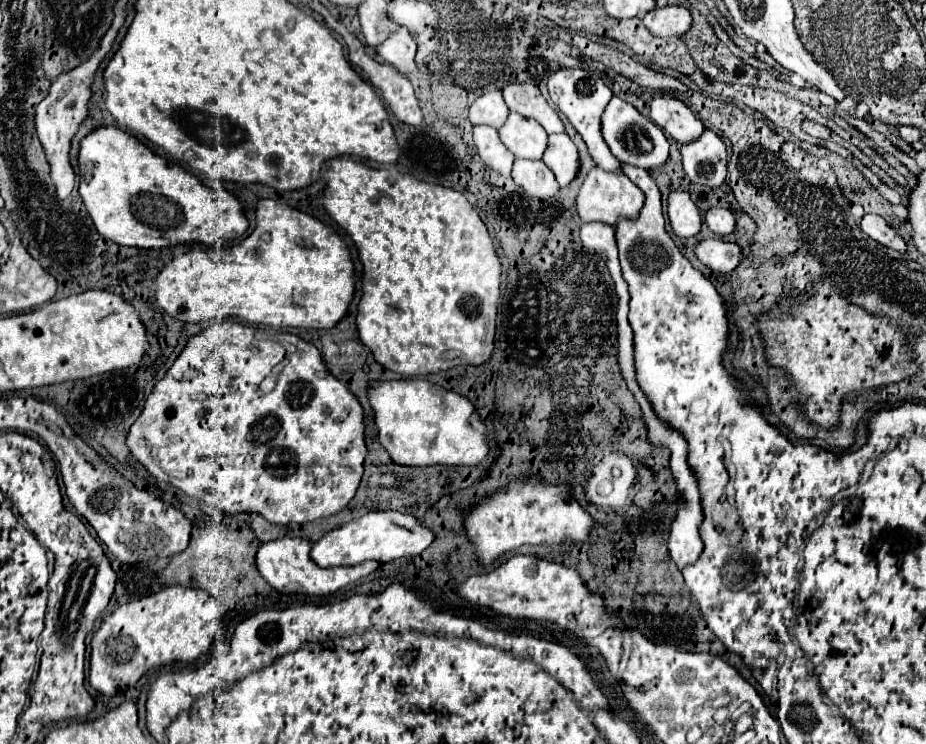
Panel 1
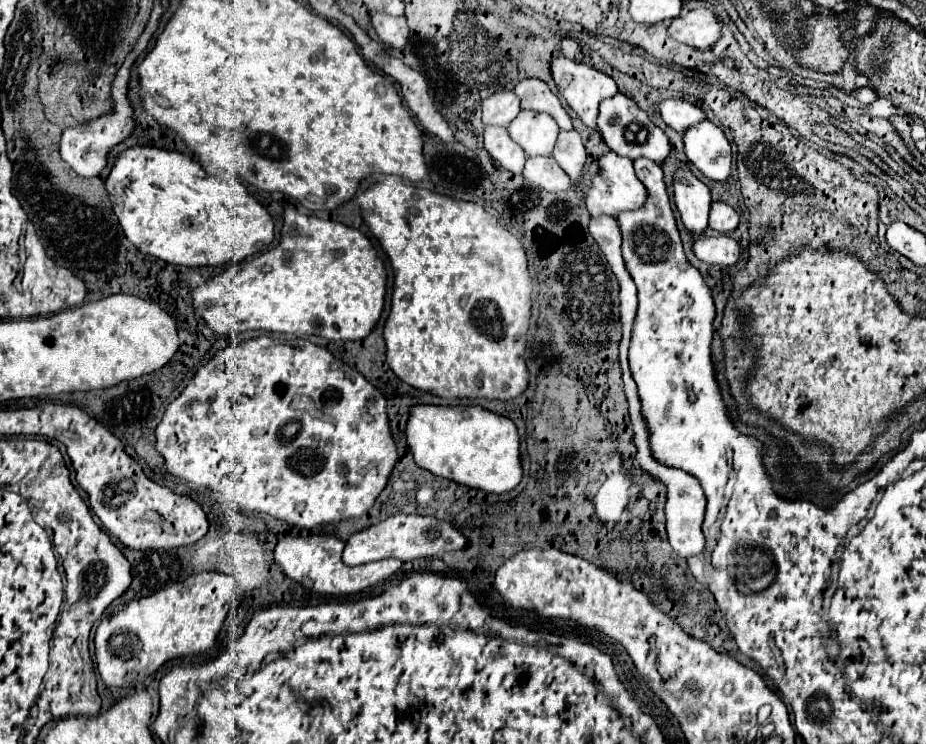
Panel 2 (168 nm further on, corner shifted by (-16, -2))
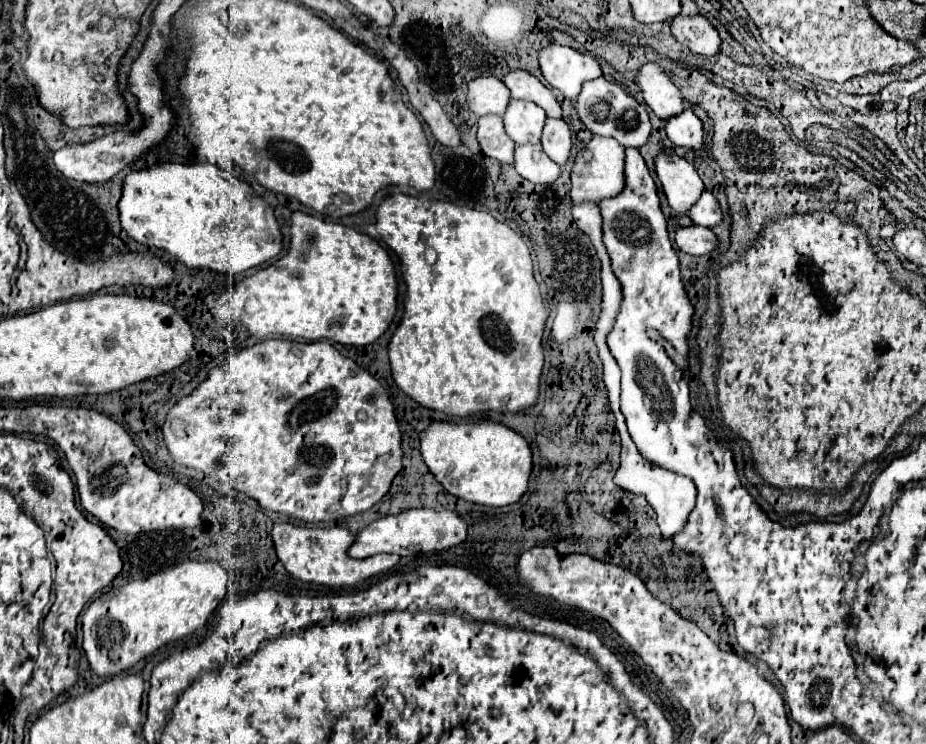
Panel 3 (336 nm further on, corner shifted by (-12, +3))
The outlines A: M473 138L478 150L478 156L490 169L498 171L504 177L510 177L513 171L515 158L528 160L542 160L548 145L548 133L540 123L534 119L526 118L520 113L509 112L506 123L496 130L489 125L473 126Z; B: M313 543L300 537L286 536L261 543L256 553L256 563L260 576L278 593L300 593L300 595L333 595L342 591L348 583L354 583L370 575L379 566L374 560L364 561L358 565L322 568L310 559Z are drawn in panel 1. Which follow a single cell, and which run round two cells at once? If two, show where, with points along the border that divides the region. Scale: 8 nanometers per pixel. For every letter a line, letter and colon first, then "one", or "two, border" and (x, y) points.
A: two, border (498, 130), (499, 139), (515, 157)
B: one

